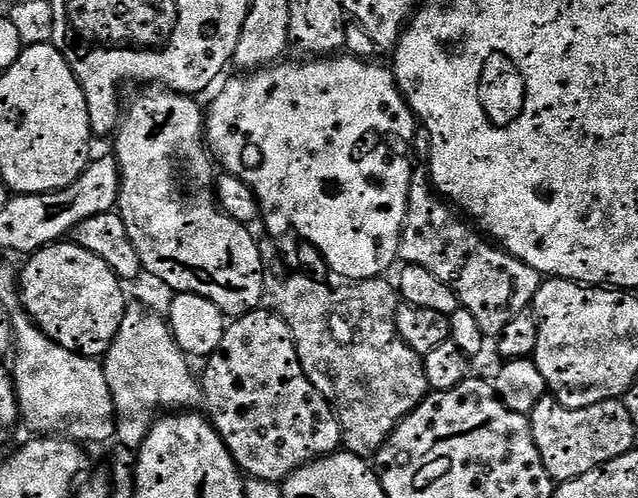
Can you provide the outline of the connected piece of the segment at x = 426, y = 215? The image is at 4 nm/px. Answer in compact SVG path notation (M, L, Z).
M416 169L412 173L408 208L400 234L399 258L404 259L407 266L427 269L434 273L434 277L450 284L452 291L460 298L460 306L474 313L474 321L478 321L478 329L482 329L486 337L500 336L502 329L506 329L506 325L510 325L510 321L514 321L518 313L529 310L542 282L542 276L533 267L526 265L495 242L489 241L467 218L461 217L443 198L438 197L427 170Z

